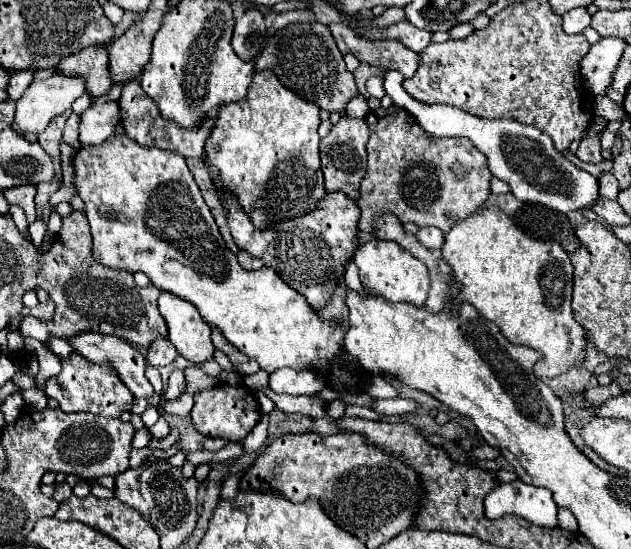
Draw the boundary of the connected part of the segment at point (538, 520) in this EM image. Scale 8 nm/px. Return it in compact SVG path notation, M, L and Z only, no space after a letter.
M521 480L499 482L485 496L485 516L487 520L497 520L505 514L515 514L531 524L543 528L557 526L559 506L553 500L553 494L541 486L529 486Z

